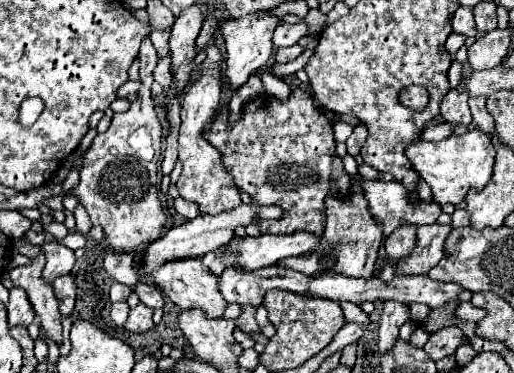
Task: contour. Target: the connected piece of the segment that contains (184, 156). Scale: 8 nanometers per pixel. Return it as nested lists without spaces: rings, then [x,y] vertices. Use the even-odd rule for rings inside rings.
[[[211,44],[207,46],[207,58],[201,64],[197,80],[183,92],[181,102],[181,130],[179,130],[179,160],[183,162],[183,172],[177,180],[179,194],[185,200],[197,202],[199,212],[203,214],[219,214],[229,212],[241,204],[239,190],[233,186],[233,180],[221,166],[219,152],[203,138],[205,130],[211,126],[221,98],[221,64],[223,52]]]

